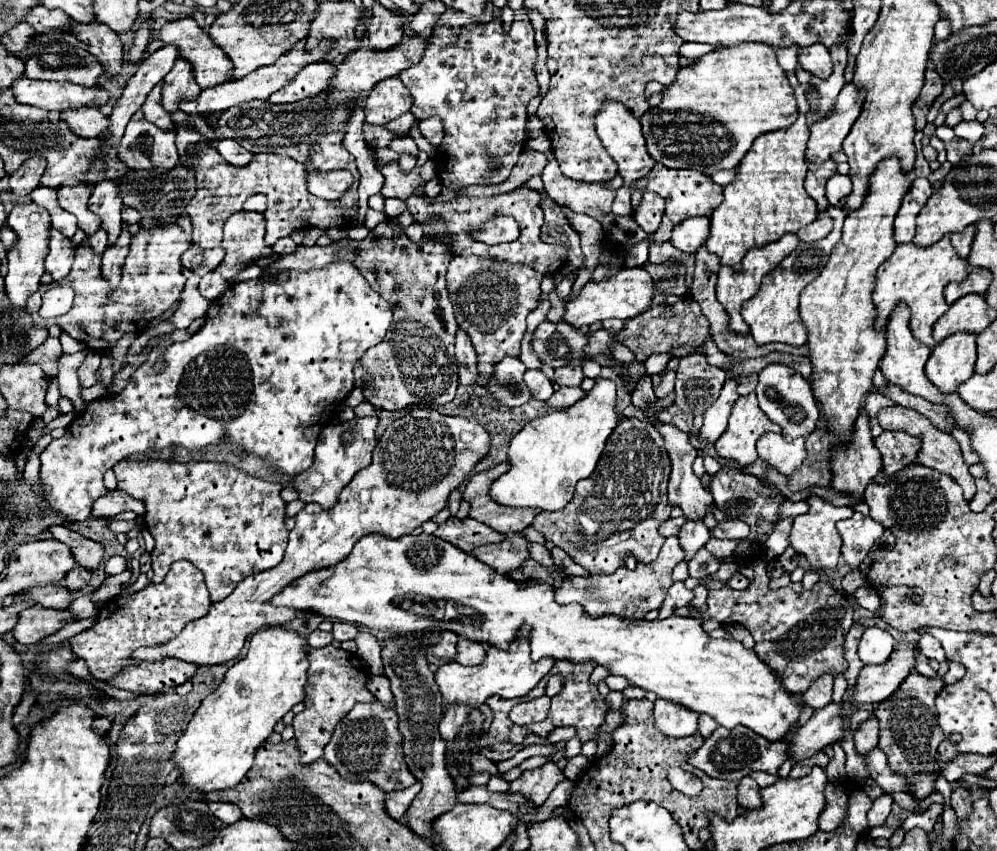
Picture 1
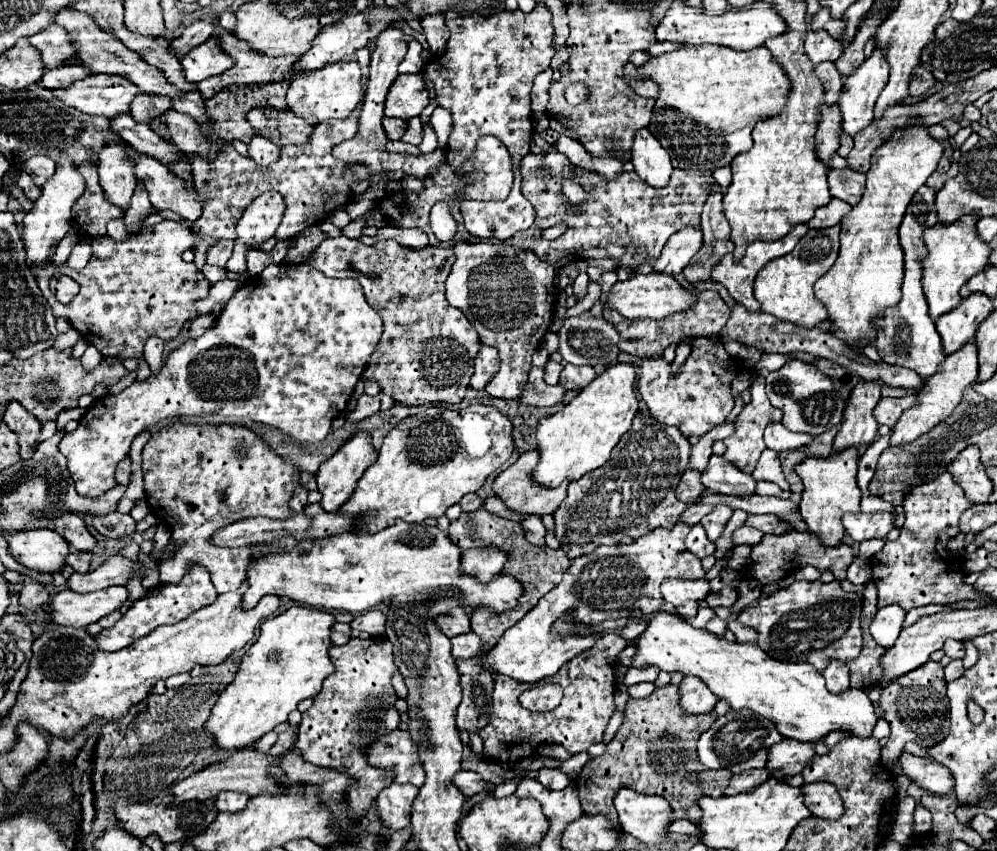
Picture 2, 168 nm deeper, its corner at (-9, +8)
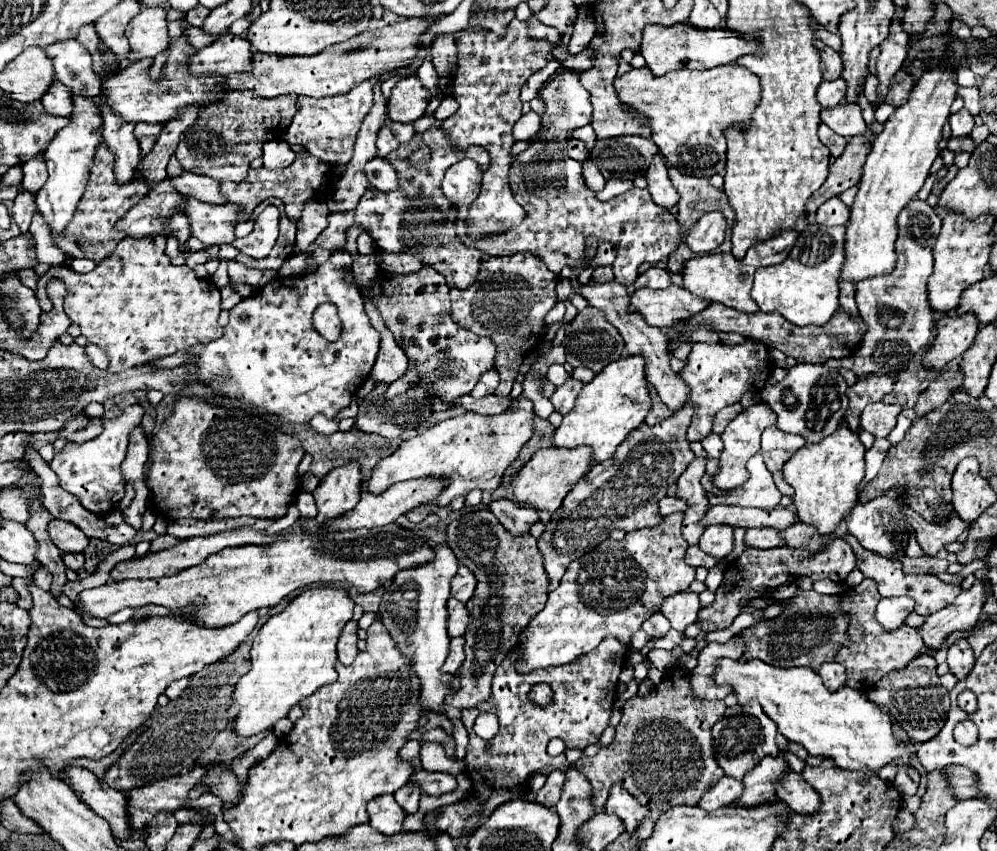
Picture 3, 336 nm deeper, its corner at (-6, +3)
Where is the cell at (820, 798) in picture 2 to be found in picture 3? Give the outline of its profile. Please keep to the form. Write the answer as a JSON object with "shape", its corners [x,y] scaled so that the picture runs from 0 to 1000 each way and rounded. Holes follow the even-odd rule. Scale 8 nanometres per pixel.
{"shape":[[[792,906],[786,920],[782,920],[780,939],[788,941],[794,948],[794,953],[802,958],[814,958],[824,946],[822,934],[796,906]]]}

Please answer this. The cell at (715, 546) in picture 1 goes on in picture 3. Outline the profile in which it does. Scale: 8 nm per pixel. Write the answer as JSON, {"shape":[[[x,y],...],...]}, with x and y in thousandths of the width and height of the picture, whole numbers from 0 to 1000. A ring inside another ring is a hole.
{"shape":[[[764,619],[764,622],[750,622],[746,629],[748,643],[758,643],[758,645],[774,645],[782,643],[782,629],[774,619]]]}

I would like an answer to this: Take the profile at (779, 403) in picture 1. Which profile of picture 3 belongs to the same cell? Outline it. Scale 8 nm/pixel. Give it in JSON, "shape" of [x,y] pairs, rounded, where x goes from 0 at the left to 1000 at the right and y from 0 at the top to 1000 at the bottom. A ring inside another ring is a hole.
{"shape":[[[804,427],[804,429],[796,429],[782,450],[768,452],[762,459],[762,467],[780,488],[778,499],[782,506],[804,511],[810,521],[820,521],[843,502],[847,483],[851,478],[849,455],[851,452],[847,443],[841,438],[841,434]]]}

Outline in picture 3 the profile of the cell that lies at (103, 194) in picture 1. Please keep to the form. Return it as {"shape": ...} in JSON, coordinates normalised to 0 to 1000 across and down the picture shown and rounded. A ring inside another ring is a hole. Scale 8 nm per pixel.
{"shape":[[[108,128],[102,133],[102,166],[108,170],[114,182],[114,206],[116,215],[124,217],[134,210],[134,201],[140,192],[140,173],[136,161],[132,159],[134,147],[112,135]]]}

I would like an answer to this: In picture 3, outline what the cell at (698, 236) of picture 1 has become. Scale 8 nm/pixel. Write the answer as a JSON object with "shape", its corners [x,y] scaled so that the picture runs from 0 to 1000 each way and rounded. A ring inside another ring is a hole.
{"shape":[[[652,314],[648,321],[644,321],[638,328],[636,337],[652,337],[652,340],[668,340],[672,335],[672,318],[670,316],[662,316],[662,314]]]}

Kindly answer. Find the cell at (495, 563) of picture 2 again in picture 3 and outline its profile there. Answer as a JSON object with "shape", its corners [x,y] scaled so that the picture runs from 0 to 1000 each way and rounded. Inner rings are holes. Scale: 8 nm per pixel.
{"shape":[[[467,664],[459,666],[459,673],[453,680],[453,702],[467,709],[477,692],[477,678],[473,671],[469,671]]]}

